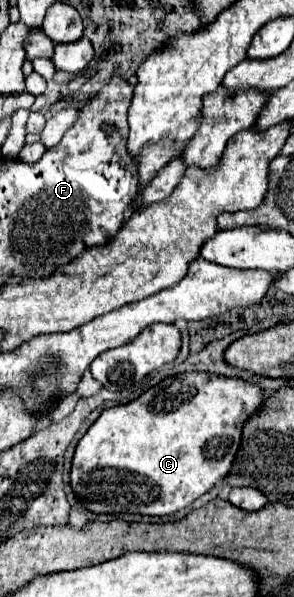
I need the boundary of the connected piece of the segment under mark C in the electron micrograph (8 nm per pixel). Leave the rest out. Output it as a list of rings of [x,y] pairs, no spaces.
[[[185,372],[165,378],[129,404],[103,410],[75,448],[71,466],[75,498],[93,514],[137,512],[143,516],[165,516],[183,510],[229,474],[241,440],[241,422],[261,406],[261,398],[261,388],[239,378]]]

